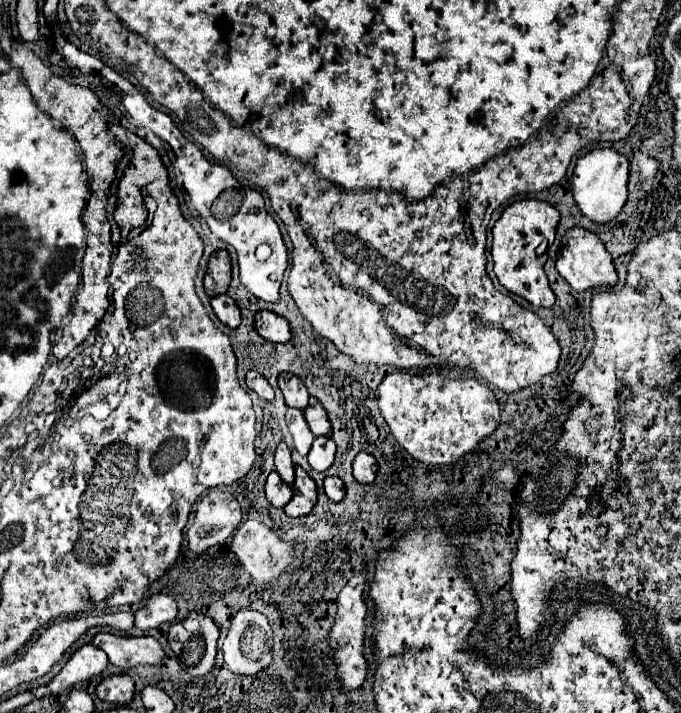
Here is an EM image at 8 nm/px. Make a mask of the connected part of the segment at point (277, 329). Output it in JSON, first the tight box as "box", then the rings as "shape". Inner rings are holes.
{"box":[255,310,291,342],"shape":[[[259,310],[255,314],[255,328],[257,334],[269,342],[289,342],[291,338],[289,322],[283,316],[269,310]]]}

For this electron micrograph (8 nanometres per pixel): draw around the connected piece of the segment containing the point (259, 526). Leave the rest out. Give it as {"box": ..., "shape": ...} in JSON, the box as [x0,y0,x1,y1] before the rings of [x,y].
{"box":[227,520,293,584],"shape":[[[259,520],[241,522],[237,526],[237,530],[233,532],[231,544],[227,548],[229,548],[229,552],[235,554],[239,564],[257,584],[269,584],[271,580],[275,580],[275,576],[281,576],[281,572],[285,572],[285,568],[287,568],[287,562],[293,560],[293,548],[289,548],[289,544],[285,540],[281,540],[269,526],[265,526]]]}

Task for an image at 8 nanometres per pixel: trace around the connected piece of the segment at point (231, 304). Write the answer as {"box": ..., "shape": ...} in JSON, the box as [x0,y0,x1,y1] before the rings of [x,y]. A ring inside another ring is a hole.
{"box":[211,294,241,328],"shape":[[[227,294],[215,296],[215,298],[211,300],[211,306],[213,306],[215,316],[217,316],[227,328],[237,328],[237,326],[241,324],[241,312],[239,312],[235,300],[229,298]]]}

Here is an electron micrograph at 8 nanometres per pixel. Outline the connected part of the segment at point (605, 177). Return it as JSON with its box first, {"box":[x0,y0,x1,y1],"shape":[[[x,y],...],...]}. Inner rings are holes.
{"box":[573,148,629,224],"shape":[[[595,148],[587,156],[581,156],[573,172],[573,198],[581,212],[597,222],[605,224],[613,220],[627,202],[627,182],[629,182],[629,162],[611,148]]]}

